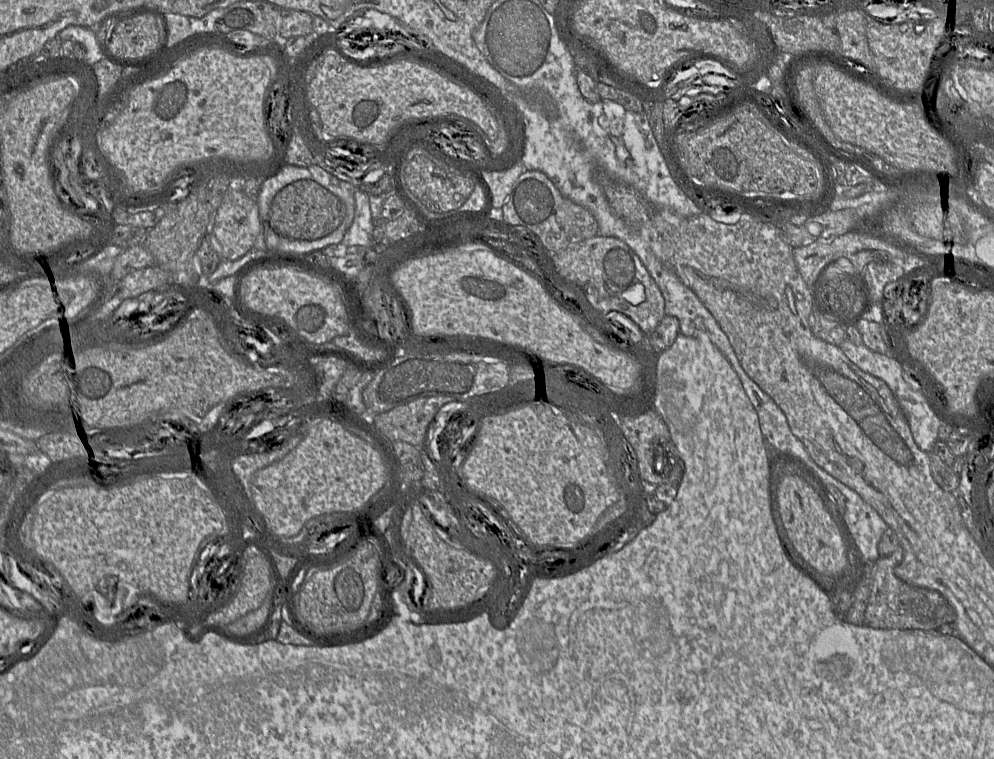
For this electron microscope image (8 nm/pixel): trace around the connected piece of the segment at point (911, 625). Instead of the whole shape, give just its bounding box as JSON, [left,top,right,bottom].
[864,546,956,630]

